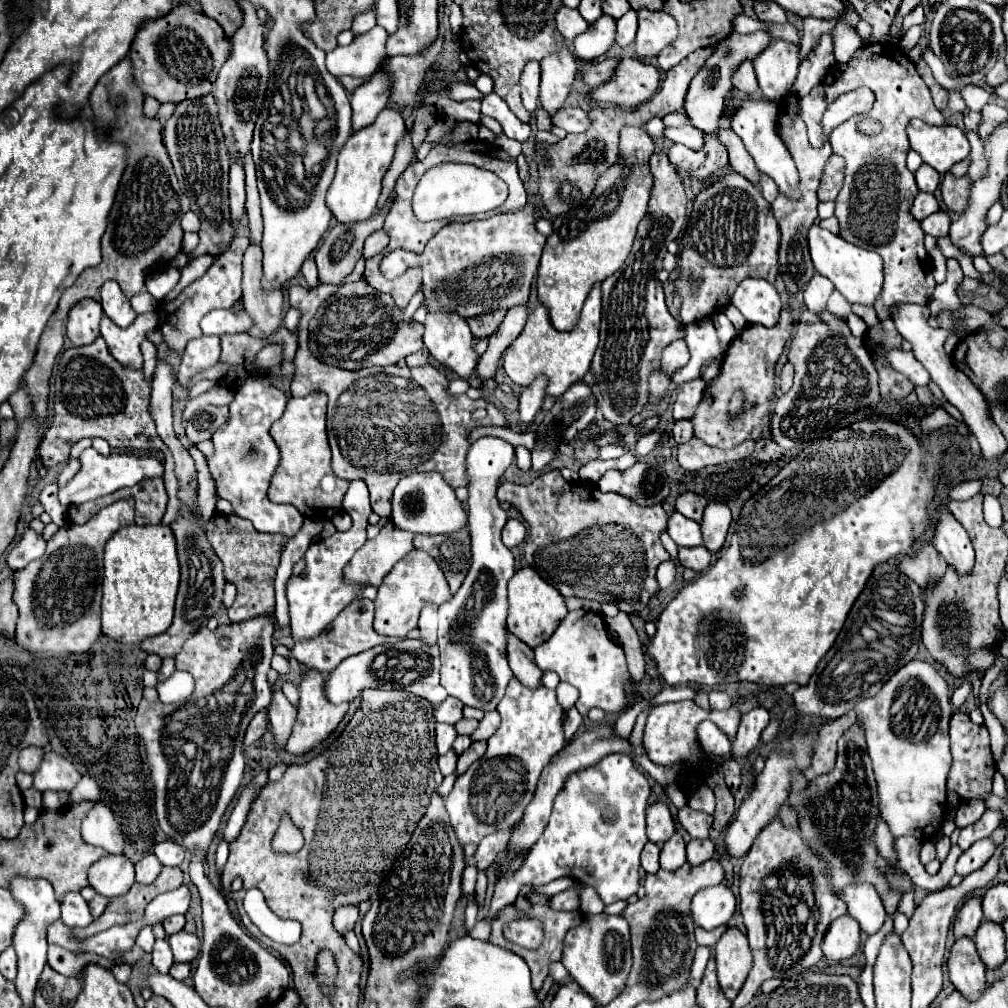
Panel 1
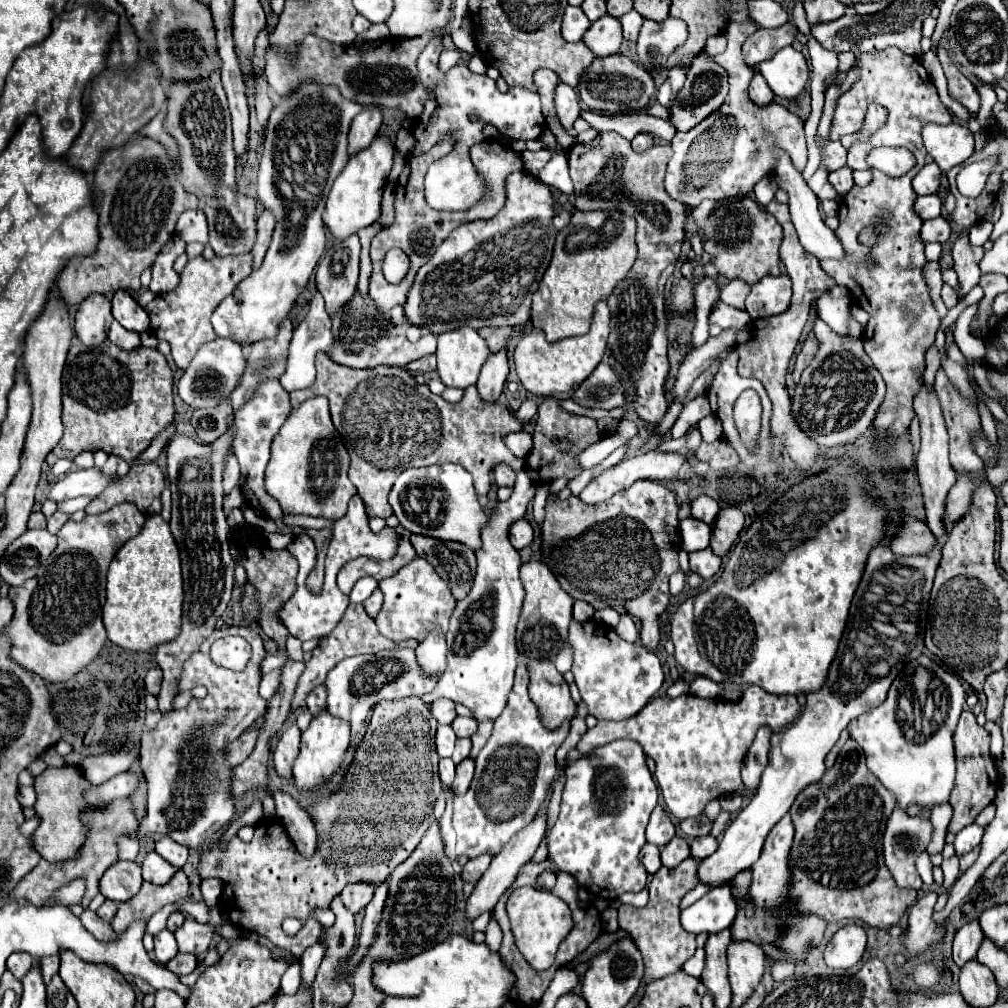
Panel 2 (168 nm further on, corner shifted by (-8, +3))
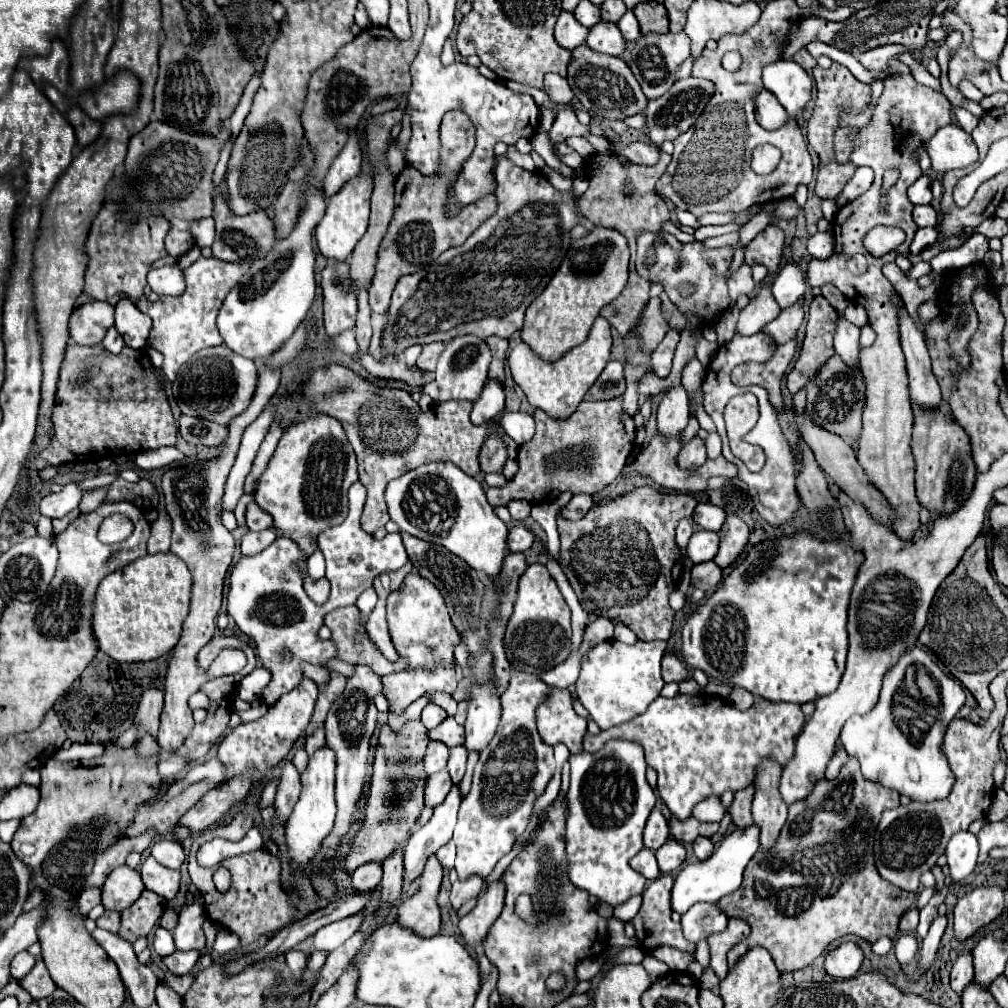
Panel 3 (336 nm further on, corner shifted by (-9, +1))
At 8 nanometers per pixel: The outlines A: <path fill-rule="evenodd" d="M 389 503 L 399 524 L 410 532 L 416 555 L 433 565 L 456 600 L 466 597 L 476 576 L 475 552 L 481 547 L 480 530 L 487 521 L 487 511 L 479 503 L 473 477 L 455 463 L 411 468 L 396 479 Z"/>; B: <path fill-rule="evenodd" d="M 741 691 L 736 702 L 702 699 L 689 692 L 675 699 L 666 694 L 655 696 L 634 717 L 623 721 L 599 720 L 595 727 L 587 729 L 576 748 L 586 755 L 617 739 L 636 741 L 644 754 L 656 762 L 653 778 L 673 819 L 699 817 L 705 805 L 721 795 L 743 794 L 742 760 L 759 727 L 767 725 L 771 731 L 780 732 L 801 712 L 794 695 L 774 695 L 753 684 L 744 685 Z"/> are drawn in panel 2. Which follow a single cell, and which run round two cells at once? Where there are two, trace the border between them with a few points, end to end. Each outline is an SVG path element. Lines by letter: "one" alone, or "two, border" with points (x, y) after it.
A: two, border (411, 534), (424, 534), (443, 540), (457, 540), (475, 551)
B: one

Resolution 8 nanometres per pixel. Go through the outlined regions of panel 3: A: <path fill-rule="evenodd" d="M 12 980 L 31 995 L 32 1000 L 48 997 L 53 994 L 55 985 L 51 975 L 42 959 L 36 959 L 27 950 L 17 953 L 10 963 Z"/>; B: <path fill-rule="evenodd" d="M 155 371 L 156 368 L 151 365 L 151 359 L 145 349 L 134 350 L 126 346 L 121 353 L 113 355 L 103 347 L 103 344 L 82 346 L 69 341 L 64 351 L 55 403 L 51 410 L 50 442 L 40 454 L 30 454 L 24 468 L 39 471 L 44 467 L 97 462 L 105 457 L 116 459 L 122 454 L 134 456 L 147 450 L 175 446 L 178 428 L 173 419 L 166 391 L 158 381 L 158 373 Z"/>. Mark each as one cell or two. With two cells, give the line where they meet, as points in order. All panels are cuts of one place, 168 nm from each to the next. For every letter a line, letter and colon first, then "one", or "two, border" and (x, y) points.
A: two, border (38, 959), (31, 970), (24, 977), (17, 980)
B: one

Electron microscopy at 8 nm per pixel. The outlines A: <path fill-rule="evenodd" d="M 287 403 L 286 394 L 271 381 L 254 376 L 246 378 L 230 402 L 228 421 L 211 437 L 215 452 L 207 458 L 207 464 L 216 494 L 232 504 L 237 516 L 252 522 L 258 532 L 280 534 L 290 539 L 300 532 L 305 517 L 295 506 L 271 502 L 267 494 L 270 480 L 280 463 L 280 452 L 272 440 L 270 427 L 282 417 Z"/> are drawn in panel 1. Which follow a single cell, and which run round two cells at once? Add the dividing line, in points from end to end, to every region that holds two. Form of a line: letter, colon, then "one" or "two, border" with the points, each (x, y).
A: one

